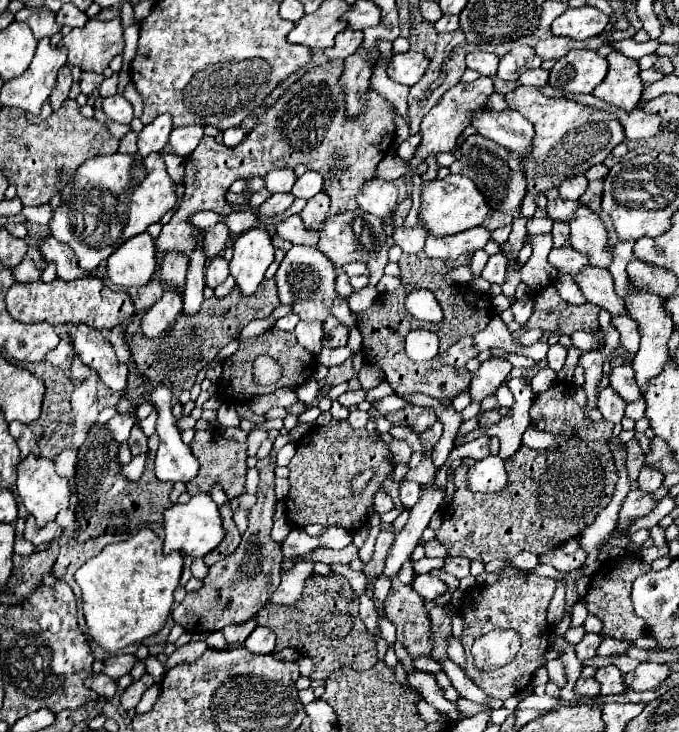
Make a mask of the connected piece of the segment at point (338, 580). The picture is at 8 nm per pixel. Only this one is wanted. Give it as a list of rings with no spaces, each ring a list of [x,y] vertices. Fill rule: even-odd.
[[[330,572],[328,576],[310,574],[306,578],[306,588],[302,592],[302,598],[294,606],[266,606],[258,612],[258,624],[268,626],[276,634],[276,650],[290,646],[304,656],[316,658],[316,676],[310,676],[310,678],[326,680],[342,664],[350,664],[354,670],[370,670],[378,662],[376,646],[372,644],[372,640],[360,620],[358,604],[360,604],[358,596],[352,592],[348,580],[342,574],[336,574],[336,572]]]

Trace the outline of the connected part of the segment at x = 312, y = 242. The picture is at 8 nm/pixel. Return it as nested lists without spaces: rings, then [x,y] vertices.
[[[292,214],[288,218],[284,218],[280,224],[276,224],[276,234],[292,244],[304,244],[304,246],[316,246],[318,236],[314,232],[304,230],[302,218],[298,214]]]

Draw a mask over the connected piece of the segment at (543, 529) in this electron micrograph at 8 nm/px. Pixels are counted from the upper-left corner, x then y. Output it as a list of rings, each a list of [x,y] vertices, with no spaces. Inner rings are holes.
[[[570,438],[564,446],[554,450],[532,450],[528,446],[520,446],[520,450],[508,458],[508,484],[500,492],[472,492],[468,486],[468,466],[460,466],[454,472],[454,498],[446,506],[442,516],[442,526],[436,530],[436,540],[448,548],[452,556],[464,556],[468,560],[490,562],[494,558],[510,558],[516,552],[532,552],[536,556],[546,554],[570,538],[580,536],[580,532],[594,522],[594,518],[604,510],[614,494],[614,486],[618,480],[618,472],[612,460],[612,454],[604,442]],[[574,482],[588,482],[588,490],[578,492],[572,490]]]

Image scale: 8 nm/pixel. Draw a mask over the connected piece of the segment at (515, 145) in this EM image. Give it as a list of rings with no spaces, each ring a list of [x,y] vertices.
[[[476,110],[472,114],[472,126],[484,138],[494,140],[500,146],[518,152],[520,156],[528,152],[534,136],[532,124],[516,110],[504,110],[504,112]]]

